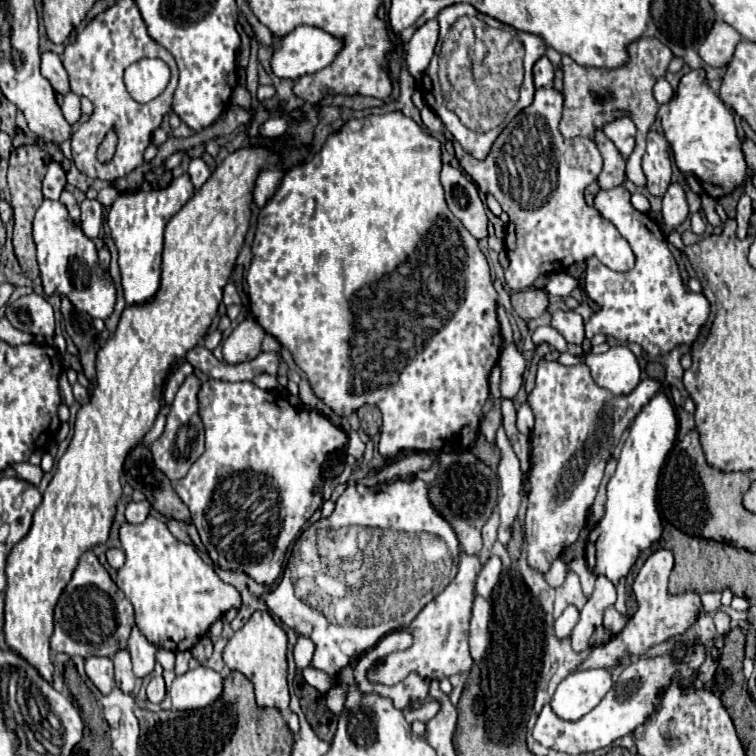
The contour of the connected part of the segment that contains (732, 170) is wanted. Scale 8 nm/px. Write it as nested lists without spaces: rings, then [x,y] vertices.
[[[702,68],[688,70],[688,74],[680,78],[674,98],[660,106],[658,116],[680,172],[694,174],[704,192],[712,198],[722,198],[738,186],[736,148],[740,148],[740,138],[736,134],[734,116],[732,110],[708,86],[706,72]]]

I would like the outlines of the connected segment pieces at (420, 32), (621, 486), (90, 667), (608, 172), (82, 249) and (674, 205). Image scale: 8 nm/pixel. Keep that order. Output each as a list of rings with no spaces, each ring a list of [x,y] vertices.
[[[428,20],[426,24],[422,24],[414,32],[414,36],[408,40],[404,62],[406,62],[406,68],[410,70],[410,74],[414,78],[420,78],[422,72],[426,70],[426,66],[430,64],[436,40],[438,40],[438,24],[436,24],[436,20]]]
[[[658,394],[634,418],[630,436],[618,456],[616,472],[608,482],[606,512],[588,536],[594,544],[594,562],[590,564],[590,570],[596,576],[606,576],[614,586],[630,572],[640,552],[650,548],[662,536],[662,518],[658,510],[656,490],[662,464],[676,442],[676,434],[678,420],[670,398]]]
[[[104,656],[86,658],[86,674],[102,694],[108,694],[114,688],[114,664],[112,664],[112,658],[104,658]]]
[[[596,130],[594,142],[596,142],[600,154],[604,156],[604,170],[598,176],[598,186],[602,190],[622,186],[624,180],[626,180],[626,162],[624,162],[624,158],[620,156],[620,152],[616,152],[616,146],[610,140],[606,140],[602,130]]]
[[[44,200],[34,217],[34,242],[40,278],[48,296],[66,296],[74,304],[74,308],[88,312],[94,318],[108,318],[112,314],[116,302],[114,282],[112,278],[110,282],[104,282],[100,278],[96,244],[82,232],[80,224],[70,218],[62,202]]]
[[[674,182],[670,184],[668,192],[662,198],[662,230],[670,232],[676,226],[680,226],[686,218],[688,218],[688,200],[686,200],[686,192],[684,192],[684,184],[682,182]]]

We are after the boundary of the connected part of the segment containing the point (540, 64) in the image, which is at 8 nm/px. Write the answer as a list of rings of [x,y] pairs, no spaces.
[[[542,56],[538,62],[536,62],[536,66],[534,66],[534,86],[536,88],[540,88],[540,86],[550,86],[554,80],[555,68],[546,58],[546,56]]]

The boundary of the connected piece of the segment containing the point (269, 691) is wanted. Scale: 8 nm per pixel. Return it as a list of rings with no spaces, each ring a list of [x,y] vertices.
[[[256,610],[250,616],[250,620],[228,640],[224,648],[224,662],[230,670],[238,670],[252,680],[258,706],[274,706],[278,710],[286,710],[290,704],[286,654],[288,654],[286,632],[274,622],[268,610]]]

